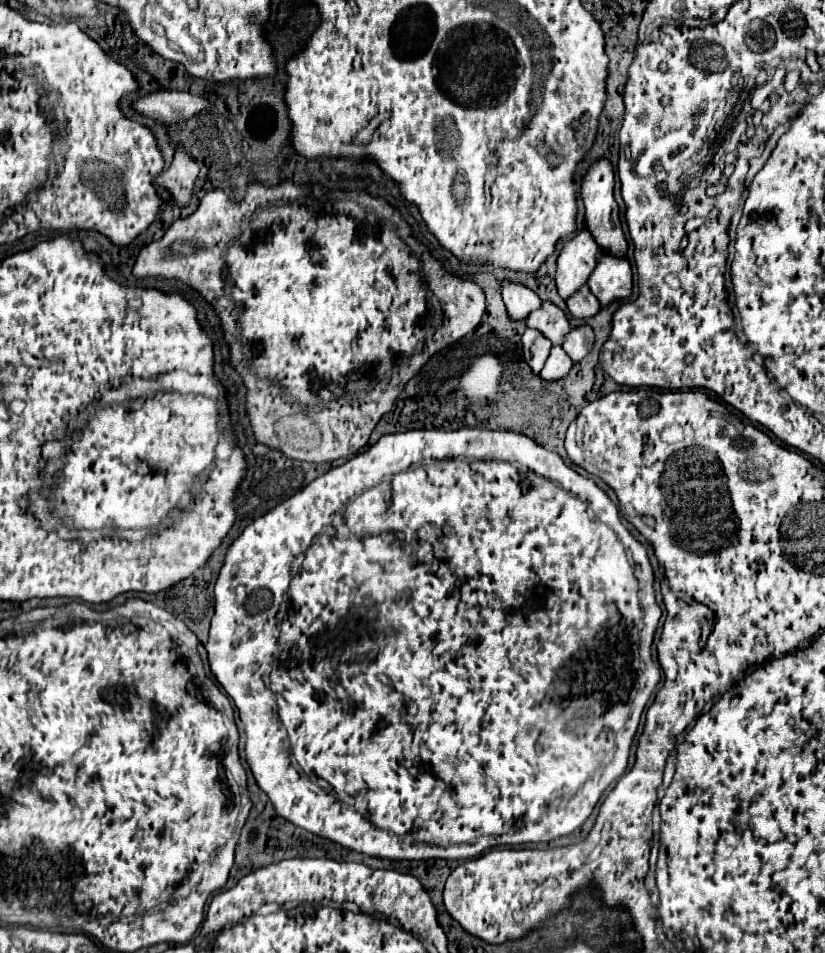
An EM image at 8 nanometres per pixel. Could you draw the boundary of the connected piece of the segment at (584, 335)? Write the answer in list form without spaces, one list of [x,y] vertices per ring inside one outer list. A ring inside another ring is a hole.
[[[581,325],[577,329],[571,329],[571,333],[565,337],[565,353],[573,359],[573,363],[579,363],[593,347],[595,337],[589,325]]]

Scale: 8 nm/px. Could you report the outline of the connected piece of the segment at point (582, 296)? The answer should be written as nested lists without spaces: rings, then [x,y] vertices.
[[[581,287],[571,299],[567,299],[567,307],[571,311],[571,315],[575,319],[591,319],[597,315],[599,311],[599,303],[597,303],[597,297],[589,291],[589,287]]]

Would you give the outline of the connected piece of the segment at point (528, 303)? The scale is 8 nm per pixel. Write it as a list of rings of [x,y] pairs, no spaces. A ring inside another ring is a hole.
[[[515,283],[503,285],[503,301],[511,321],[525,321],[531,311],[541,307],[541,299],[531,289]]]

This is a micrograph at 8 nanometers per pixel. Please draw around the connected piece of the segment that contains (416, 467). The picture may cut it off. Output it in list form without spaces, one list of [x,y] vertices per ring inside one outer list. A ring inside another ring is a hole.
[[[434,427],[434,428],[433,428],[433,429],[429,429],[429,430],[426,430],[426,429],[411,429],[411,430],[407,430],[407,431],[405,431],[405,433],[393,433],[393,435],[383,435],[383,437],[381,437],[381,439],[379,439],[379,441],[377,441],[377,443],[375,443],[375,445],[373,445],[373,447],[371,447],[371,449],[367,449],[367,451],[365,451],[365,453],[359,453],[359,455],[357,455],[357,457],[355,457],[355,459],[351,459],[351,461],[347,461],[347,463],[343,463],[343,465],[341,465],[341,467],[335,467],[335,469],[331,469],[331,471],[329,471],[329,473],[325,473],[325,475],[321,475],[321,477],[319,477],[319,479],[315,479],[315,481],[313,481],[313,483],[309,483],[309,485],[307,485],[307,487],[305,487],[305,489],[303,489],[303,491],[299,491],[299,493],[295,493],[295,495],[293,495],[293,497],[291,497],[291,499],[287,499],[287,501],[283,501],[283,503],[281,503],[281,505],[277,505],[277,507],[275,507],[275,509],[271,509],[271,511],[269,511],[269,513],[267,513],[267,515],[263,515],[263,517],[261,517],[261,519],[257,519],[257,521],[253,521],[253,523],[251,523],[251,525],[249,525],[249,527],[245,527],[245,531],[243,531],[243,533],[241,533],[241,537],[239,537],[239,539],[235,539],[235,543],[233,543],[233,545],[231,545],[231,547],[229,547],[229,551],[227,551],[227,557],[225,557],[225,565],[223,565],[223,567],[221,567],[221,571],[219,571],[219,579],[217,579],[217,585],[215,585],[215,615],[213,615],[213,621],[211,621],[211,631],[209,631],[209,641],[207,641],[207,645],[205,645],[205,649],[207,649],[207,653],[209,653],[209,665],[211,665],[211,671],[213,671],[213,675],[215,675],[215,679],[217,679],[217,683],[219,683],[219,685],[221,685],[221,687],[223,687],[223,689],[225,689],[225,691],[227,691],[227,695],[229,695],[229,697],[231,697],[231,699],[233,699],[233,703],[235,703],[235,705],[237,705],[237,709],[239,709],[239,717],[241,717],[241,721],[243,721],[243,725],[245,725],[245,737],[247,737],[247,739],[245,739],[245,753],[247,753],[247,763],[249,763],[249,767],[251,767],[251,771],[253,771],[253,775],[255,775],[255,779],[257,779],[257,785],[259,785],[259,787],[261,787],[261,791],[265,791],[265,793],[267,793],[267,795],[269,795],[269,799],[271,799],[271,803],[273,803],[273,805],[275,805],[275,811],[277,811],[277,813],[279,813],[279,815],[281,815],[281,817],[283,817],[283,819],[287,819],[287,821],[291,821],[291,823],[293,823],[293,825],[297,825],[297,827],[301,827],[301,829],[307,829],[307,831],[311,831],[311,833],[315,833],[315,835],[321,835],[321,837],[327,837],[327,839],[331,839],[331,841],[335,841],[335,843],[341,843],[341,845],[343,845],[343,847],[347,847],[347,849],[353,849],[353,851],[361,851],[361,853],[369,853],[369,855],[373,855],[373,857],[378,857],[378,858],[385,858],[385,859],[399,859],[399,861],[401,861],[401,859],[471,859],[471,857],[477,857],[477,855],[481,855],[481,853],[483,853],[483,851],[487,851],[487,849],[491,849],[491,847],[495,847],[495,845],[519,845],[519,843],[547,843],[547,841],[553,841],[553,839],[557,839],[557,837],[563,837],[563,835],[569,835],[569,833],[573,833],[573,831],[575,831],[575,829],[579,829],[579,827],[581,827],[581,825],[583,825],[583,823],[585,823],[585,821],[587,821],[587,817],[589,817],[589,815],[591,815],[591,813],[593,813],[593,809],[595,809],[595,805],[597,805],[597,801],[599,801],[599,799],[601,799],[601,795],[603,795],[603,791],[605,791],[605,789],[607,789],[607,787],[609,787],[609,783],[611,783],[611,781],[615,781],[615,779],[619,779],[619,777],[621,777],[621,775],[623,775],[623,771],[625,771],[625,767],[627,767],[627,759],[629,759],[629,751],[631,751],[631,745],[633,745],[633,737],[635,737],[635,733],[637,733],[637,729],[639,729],[639,719],[641,719],[641,713],[643,713],[643,709],[645,709],[645,705],[647,705],[647,699],[651,699],[651,693],[653,693],[653,691],[655,691],[655,687],[657,687],[657,683],[659,683],[659,681],[660,681],[660,679],[661,679],[661,672],[660,672],[660,668],[659,668],[659,665],[658,665],[658,664],[657,664],[657,663],[656,663],[656,662],[655,662],[655,660],[654,660],[654,658],[653,658],[653,656],[652,656],[652,645],[653,645],[653,635],[655,635],[655,629],[657,629],[657,623],[659,623],[659,617],[661,617],[661,609],[659,609],[659,605],[657,605],[657,603],[655,603],[655,590],[654,590],[654,574],[653,574],[653,567],[652,567],[652,566],[651,566],[651,563],[649,563],[649,557],[647,557],[647,547],[645,547],[645,545],[643,545],[643,543],[639,543],[639,541],[637,541],[637,539],[633,539],[633,537],[631,537],[631,533],[629,533],[629,531],[627,531],[627,529],[625,529],[625,525],[623,525],[623,523],[621,523],[621,519],[619,519],[619,516],[620,516],[620,514],[619,514],[619,510],[618,510],[618,507],[617,507],[617,506],[616,506],[616,505],[613,505],[613,501],[611,501],[611,499],[609,499],[609,497],[607,497],[607,495],[605,495],[605,491],[603,491],[603,489],[599,489],[599,487],[597,487],[597,485],[595,485],[595,483],[593,483],[593,481],[591,481],[591,479],[589,479],[589,477],[583,477],[583,475],[579,475],[579,473],[575,473],[575,471],[573,471],[573,469],[571,469],[571,467],[567,467],[567,465],[565,465],[565,463],[563,463],[563,459],[561,459],[561,457],[559,457],[559,455],[557,455],[557,453],[551,453],[551,451],[547,451],[547,449],[543,449],[543,447],[541,447],[541,445],[537,445],[537,443],[535,443],[535,441],[533,441],[533,439],[529,439],[529,437],[525,437],[525,435],[521,435],[521,433],[511,433],[511,431],[491,431],[491,429],[469,429],[469,427],[463,427],[463,429],[457,429],[457,430],[453,430],[453,431],[446,431],[446,430],[441,430],[441,429],[439,429],[439,428],[436,428],[436,427]],[[239,585],[245,585],[245,587],[247,587],[247,589],[251,589],[251,591],[235,591],[235,589],[237,589],[237,587],[239,587]],[[641,619],[643,619],[643,629],[641,629],[641,633],[640,633],[640,635],[639,635],[639,637],[640,637],[640,639],[639,639],[639,647],[637,647],[637,641],[631,641],[631,643],[629,643],[629,641],[623,641],[623,643],[621,643],[621,641],[619,641],[619,635],[617,635],[617,631],[619,631],[619,627],[639,627],[639,625],[641,625]],[[275,661],[277,661],[277,663],[275,663],[275,667],[273,667],[273,671],[271,671],[271,689],[273,689],[273,691],[275,691],[275,693],[277,693],[277,695],[273,695],[273,691],[271,691],[271,689],[269,689],[269,685],[267,685],[267,683],[265,683],[265,679],[263,679],[263,677],[265,677],[265,670],[266,670],[266,668],[271,668],[271,664],[272,664],[272,663],[273,663],[273,662],[275,662]],[[289,741],[291,741],[291,749],[293,749],[293,755],[295,755],[295,759],[297,759],[297,763],[299,763],[299,767],[301,767],[301,769],[303,769],[303,771],[305,771],[305,773],[303,773],[303,771],[297,771],[297,767],[293,767],[293,759],[291,759],[291,749],[289,749]]]

